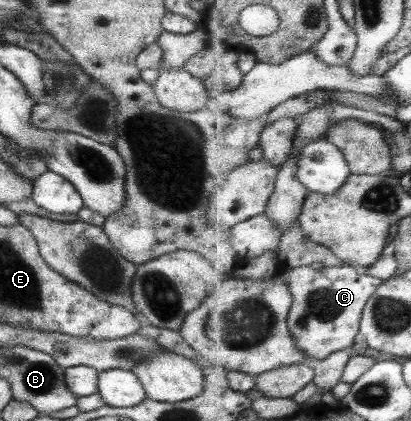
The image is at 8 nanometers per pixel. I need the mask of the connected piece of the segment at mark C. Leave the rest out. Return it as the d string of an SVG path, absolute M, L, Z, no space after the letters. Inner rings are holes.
M349 264L315 269L312 265L283 269L283 277L294 295L289 327L298 349L309 358L325 359L336 351L349 350L359 333L365 303L385 279L365 273Z

